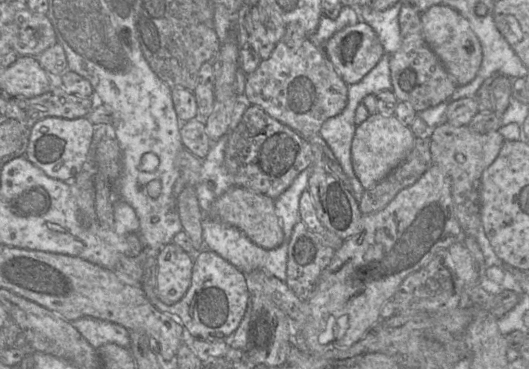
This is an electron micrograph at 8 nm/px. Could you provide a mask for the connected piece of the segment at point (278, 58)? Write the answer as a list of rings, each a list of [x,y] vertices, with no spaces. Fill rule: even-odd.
[[[310,37],[298,49],[279,41],[271,56],[261,60],[256,70],[247,75],[244,94],[250,104],[261,107],[301,136],[317,135],[322,124],[340,114],[348,102],[347,84],[338,75],[325,51],[317,47]]]

